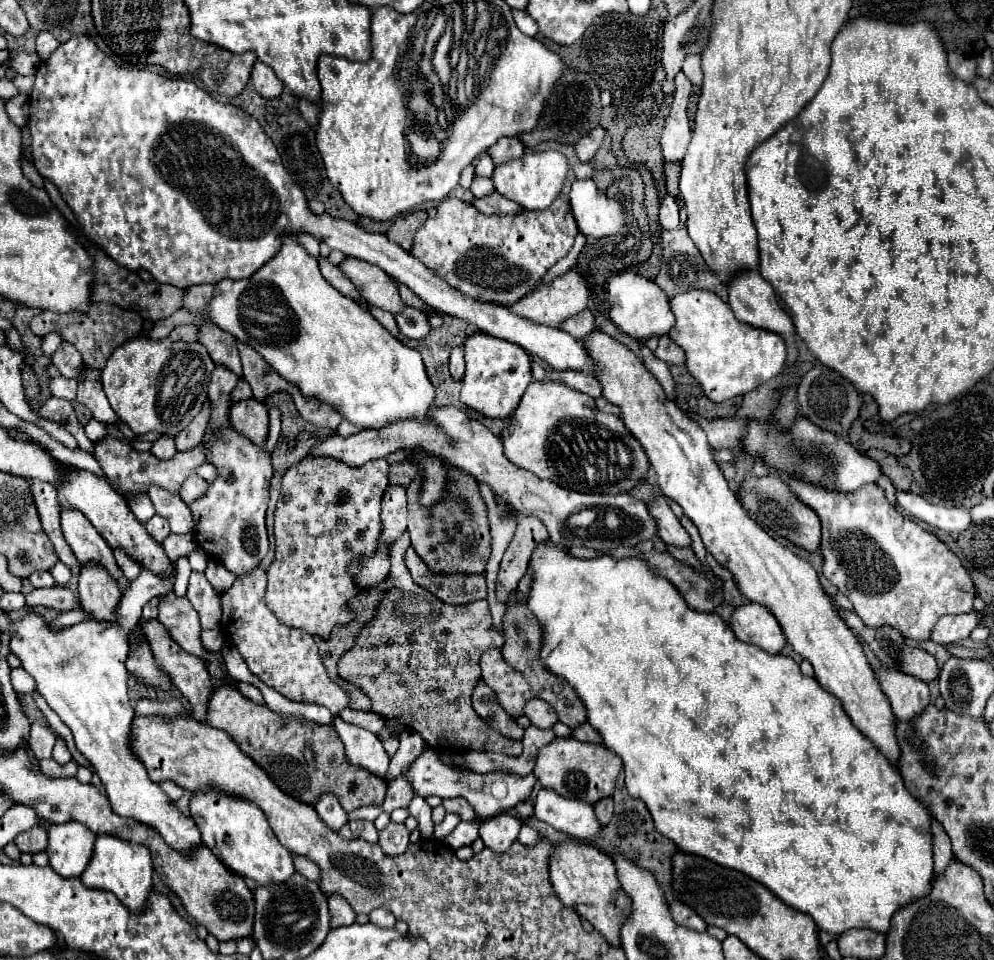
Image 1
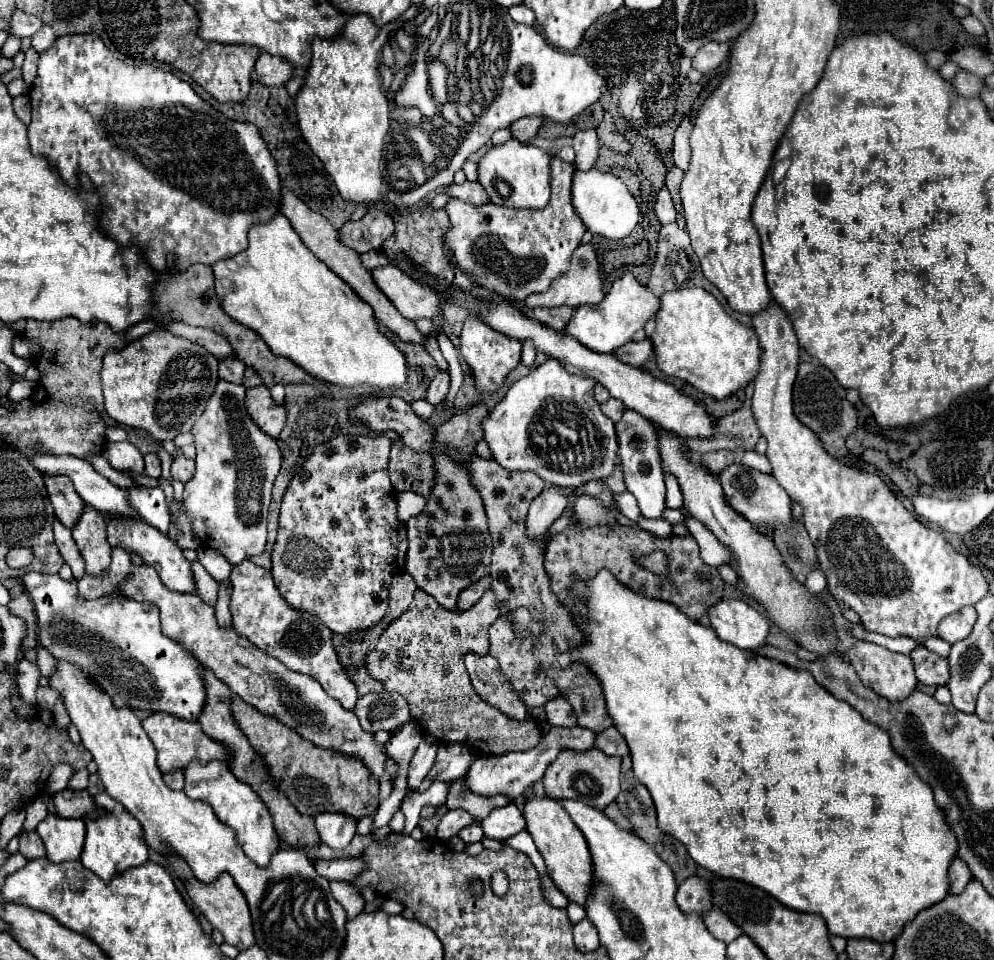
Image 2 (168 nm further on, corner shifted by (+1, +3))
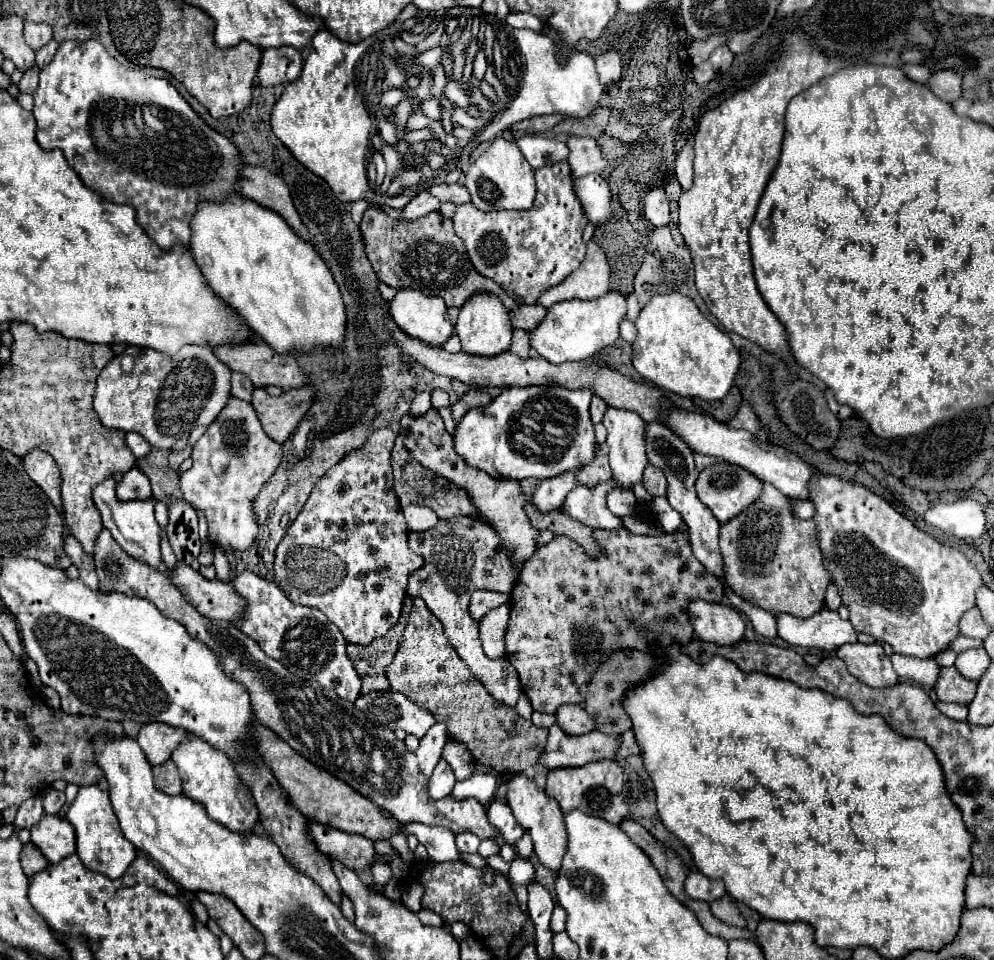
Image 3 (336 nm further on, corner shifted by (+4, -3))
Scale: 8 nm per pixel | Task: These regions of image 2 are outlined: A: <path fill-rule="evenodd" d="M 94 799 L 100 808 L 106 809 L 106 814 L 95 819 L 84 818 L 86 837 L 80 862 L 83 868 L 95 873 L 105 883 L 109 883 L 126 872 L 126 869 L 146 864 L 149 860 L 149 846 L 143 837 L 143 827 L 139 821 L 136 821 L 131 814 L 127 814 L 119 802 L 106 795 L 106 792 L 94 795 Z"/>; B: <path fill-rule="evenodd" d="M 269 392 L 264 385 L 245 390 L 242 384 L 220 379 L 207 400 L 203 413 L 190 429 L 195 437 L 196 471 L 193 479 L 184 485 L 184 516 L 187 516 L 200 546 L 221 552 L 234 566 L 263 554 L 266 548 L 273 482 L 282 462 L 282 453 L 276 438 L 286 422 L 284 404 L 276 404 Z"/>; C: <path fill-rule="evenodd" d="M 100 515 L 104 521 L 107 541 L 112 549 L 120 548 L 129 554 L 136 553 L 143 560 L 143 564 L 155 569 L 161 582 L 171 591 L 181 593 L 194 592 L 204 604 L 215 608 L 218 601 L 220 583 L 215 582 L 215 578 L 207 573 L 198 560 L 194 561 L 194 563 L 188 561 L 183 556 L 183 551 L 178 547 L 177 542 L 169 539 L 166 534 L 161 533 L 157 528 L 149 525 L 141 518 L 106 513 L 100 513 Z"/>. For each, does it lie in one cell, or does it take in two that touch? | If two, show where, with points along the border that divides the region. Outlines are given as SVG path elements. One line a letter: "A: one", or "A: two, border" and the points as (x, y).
A: one
B: two, border (246, 390), (243, 400), (247, 414), (267, 435), (275, 438)
C: two, border (191, 562), (190, 569), (194, 582), (194, 591)

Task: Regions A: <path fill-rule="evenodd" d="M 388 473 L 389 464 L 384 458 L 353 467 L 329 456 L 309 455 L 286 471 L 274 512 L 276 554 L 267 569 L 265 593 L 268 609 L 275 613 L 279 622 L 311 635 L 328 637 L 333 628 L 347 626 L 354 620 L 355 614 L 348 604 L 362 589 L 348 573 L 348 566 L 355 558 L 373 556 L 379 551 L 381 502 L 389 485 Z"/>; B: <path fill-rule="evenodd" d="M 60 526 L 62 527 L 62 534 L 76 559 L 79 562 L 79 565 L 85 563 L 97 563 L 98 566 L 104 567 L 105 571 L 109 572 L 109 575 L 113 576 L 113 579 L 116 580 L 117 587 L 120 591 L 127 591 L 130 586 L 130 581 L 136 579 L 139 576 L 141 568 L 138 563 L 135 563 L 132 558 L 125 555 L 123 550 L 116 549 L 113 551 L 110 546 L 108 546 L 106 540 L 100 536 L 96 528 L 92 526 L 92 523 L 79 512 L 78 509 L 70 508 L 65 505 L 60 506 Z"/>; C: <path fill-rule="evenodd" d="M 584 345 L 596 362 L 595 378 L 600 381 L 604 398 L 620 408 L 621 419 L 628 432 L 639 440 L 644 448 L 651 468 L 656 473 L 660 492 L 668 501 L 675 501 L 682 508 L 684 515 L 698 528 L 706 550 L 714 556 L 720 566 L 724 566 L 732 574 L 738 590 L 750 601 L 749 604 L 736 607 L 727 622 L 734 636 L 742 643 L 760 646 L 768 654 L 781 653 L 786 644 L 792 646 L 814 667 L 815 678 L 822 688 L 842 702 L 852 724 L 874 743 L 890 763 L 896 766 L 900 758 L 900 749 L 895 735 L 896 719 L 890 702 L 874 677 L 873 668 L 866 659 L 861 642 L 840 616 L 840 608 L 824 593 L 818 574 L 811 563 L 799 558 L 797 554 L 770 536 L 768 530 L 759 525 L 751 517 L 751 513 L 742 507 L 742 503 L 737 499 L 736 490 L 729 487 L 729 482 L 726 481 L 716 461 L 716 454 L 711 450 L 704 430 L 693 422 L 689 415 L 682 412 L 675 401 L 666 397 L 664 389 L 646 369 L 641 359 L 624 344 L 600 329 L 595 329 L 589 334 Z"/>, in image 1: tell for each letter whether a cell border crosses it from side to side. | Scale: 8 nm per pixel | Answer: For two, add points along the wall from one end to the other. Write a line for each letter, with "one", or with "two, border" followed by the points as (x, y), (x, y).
A: one
B: two, border (113, 551), (115, 563), (122, 574), (131, 580)
C: two, border (750, 603), (760, 603), (767, 609), (779, 625), (787, 643)

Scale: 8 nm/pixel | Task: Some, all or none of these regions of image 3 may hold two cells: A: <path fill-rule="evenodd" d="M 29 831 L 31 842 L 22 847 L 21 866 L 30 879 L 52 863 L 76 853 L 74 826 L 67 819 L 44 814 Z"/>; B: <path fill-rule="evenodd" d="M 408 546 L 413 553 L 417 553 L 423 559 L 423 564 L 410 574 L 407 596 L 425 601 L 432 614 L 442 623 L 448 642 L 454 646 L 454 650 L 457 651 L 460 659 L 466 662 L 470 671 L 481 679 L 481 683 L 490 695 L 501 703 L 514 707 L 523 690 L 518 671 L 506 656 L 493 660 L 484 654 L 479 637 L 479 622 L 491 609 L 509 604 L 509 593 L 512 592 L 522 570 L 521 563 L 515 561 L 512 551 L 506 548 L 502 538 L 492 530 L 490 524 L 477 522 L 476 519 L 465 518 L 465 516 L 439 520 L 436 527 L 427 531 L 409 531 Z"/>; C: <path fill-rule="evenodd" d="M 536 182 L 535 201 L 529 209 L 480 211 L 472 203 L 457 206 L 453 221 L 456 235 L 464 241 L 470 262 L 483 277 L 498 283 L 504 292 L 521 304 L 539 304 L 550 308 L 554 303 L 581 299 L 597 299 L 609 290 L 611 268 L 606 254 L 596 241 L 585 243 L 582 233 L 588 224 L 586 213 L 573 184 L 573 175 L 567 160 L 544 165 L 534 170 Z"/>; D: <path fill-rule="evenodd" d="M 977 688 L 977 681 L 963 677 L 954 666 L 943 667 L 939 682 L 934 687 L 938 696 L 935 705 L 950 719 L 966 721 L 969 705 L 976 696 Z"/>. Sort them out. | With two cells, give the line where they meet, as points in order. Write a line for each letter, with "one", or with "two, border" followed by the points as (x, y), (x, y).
A: two, border (30, 842), (41, 853), (50, 864)
B: two, border (508, 594), (494, 590), (477, 590), (469, 598), (468, 610), (469, 614), (478, 622)
C: two, border (586, 243), (584, 258), (577, 267), (559, 283), (548, 288), (537, 299), (537, 303)
D: two, border (938, 700), (958, 702), (968, 706)

